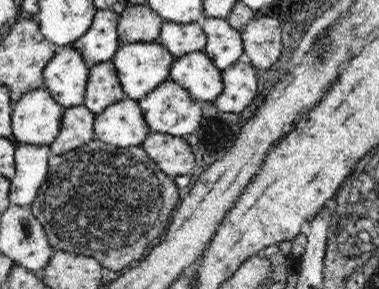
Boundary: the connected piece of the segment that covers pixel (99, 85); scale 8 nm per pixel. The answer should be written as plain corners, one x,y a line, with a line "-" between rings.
111,60
92,66
89,74
85,87
84,106
94,114
99,115
107,107
126,98

